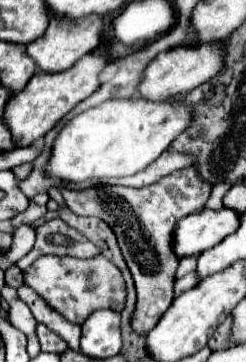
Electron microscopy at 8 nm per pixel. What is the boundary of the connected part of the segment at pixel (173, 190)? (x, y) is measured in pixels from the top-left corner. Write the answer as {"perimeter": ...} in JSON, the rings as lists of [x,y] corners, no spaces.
{"perimeter":[[[194,166],[182,168],[182,170],[162,178],[160,182],[156,182],[152,186],[146,186],[146,188],[96,186],[96,188],[88,188],[88,190],[80,190],[80,192],[66,190],[66,188],[60,190],[64,200],[66,200],[66,206],[74,214],[98,216],[106,224],[110,224],[110,228],[116,232],[120,250],[122,250],[122,254],[126,258],[126,264],[128,264],[128,268],[132,272],[132,278],[134,278],[134,284],[136,284],[136,292],[138,292],[136,308],[134,308],[132,318],[130,318],[130,328],[136,334],[150,332],[158,324],[162,314],[168,310],[168,306],[172,304],[172,300],[174,300],[174,274],[176,274],[176,268],[178,268],[178,258],[172,252],[172,232],[174,232],[174,226],[176,226],[176,222],[180,218],[188,216],[188,214],[194,214],[198,210],[204,210],[204,204],[206,204],[206,200],[210,196],[210,190],[212,190],[212,186],[206,184],[204,180],[200,180],[200,176],[198,176]]]}

